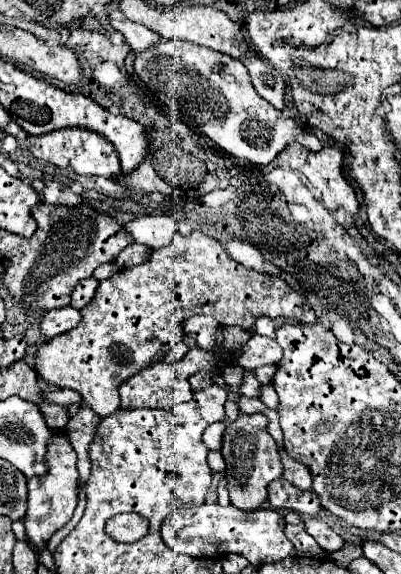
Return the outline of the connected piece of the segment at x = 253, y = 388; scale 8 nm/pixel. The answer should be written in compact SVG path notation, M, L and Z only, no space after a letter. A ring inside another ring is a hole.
M245 369L243 371L243 383L239 387L239 395L253 397L253 399L259 399L261 397L261 383L255 377L255 371L251 371L251 369Z

